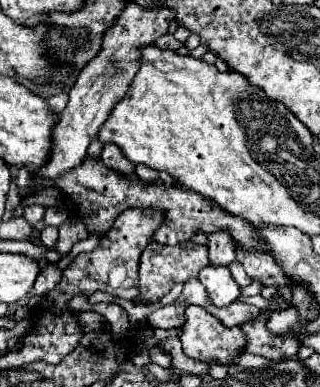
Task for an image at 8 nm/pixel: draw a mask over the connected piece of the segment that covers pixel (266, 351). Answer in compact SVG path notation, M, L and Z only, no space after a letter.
M263 310L255 320L247 320L245 324L241 324L239 328L245 332L247 344L243 346L241 352L249 352L249 354L257 354L269 360L281 360L287 356L295 356L299 350L299 342L297 338L287 332L287 334L273 334L267 328L269 316L275 310Z

